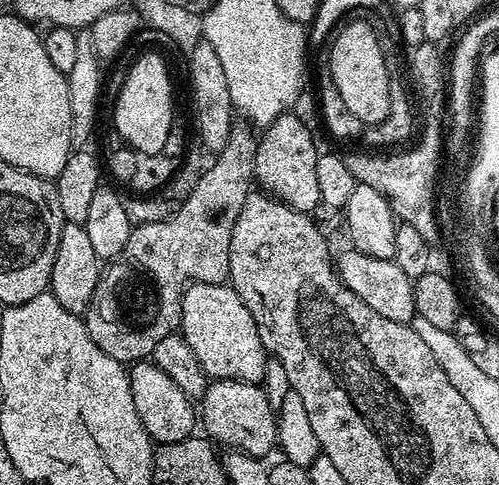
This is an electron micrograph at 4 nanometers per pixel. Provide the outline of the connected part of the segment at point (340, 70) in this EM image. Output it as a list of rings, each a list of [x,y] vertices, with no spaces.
[[[366,22],[345,23],[331,37],[332,49],[328,52],[326,63],[338,86],[338,94],[346,102],[346,107],[360,119],[365,126],[377,124],[390,114],[390,82],[388,63],[384,57],[384,45],[376,37],[376,29]]]

